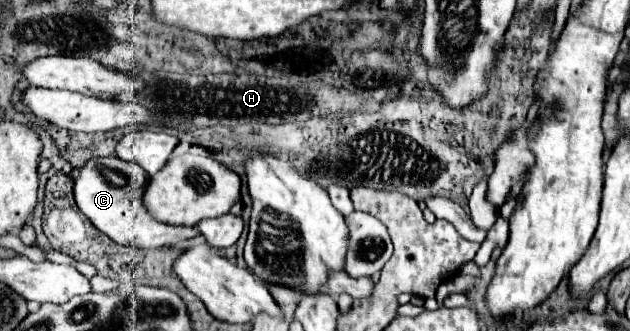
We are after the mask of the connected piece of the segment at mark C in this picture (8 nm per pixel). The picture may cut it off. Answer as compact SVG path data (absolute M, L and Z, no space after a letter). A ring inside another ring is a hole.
M117 156L113 158L91 158L83 168L81 174L75 178L75 202L79 210L91 220L91 224L107 234L113 242L137 248L161 248L161 246L175 246L179 240L187 240L199 234L197 226L171 226L155 220L143 204L143 192L147 188L149 174L141 170L141 166L133 162L125 162Z

